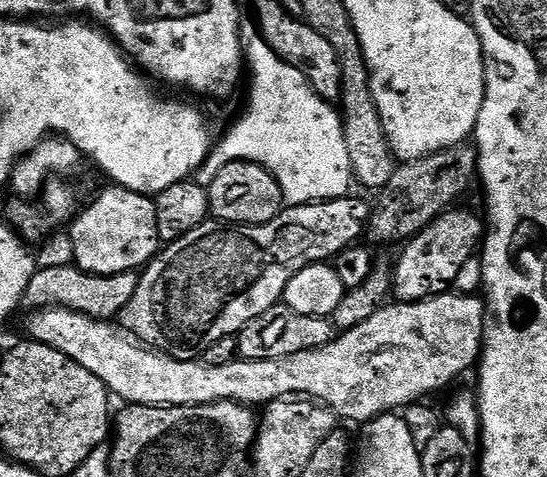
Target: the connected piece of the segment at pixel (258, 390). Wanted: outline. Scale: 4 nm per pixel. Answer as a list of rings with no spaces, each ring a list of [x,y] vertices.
[[[438,294],[427,300],[412,302],[389,302],[380,308],[367,322],[354,328],[344,329],[334,335],[327,346],[315,350],[303,350],[278,360],[230,359],[223,364],[202,364],[196,359],[176,360],[140,343],[124,340],[111,323],[101,318],[83,316],[66,308],[43,308],[32,313],[29,320],[30,341],[51,346],[67,358],[71,358],[83,370],[95,374],[114,397],[126,405],[147,404],[150,406],[195,406],[214,404],[216,400],[234,400],[246,406],[264,406],[272,400],[282,398],[308,398],[333,413],[334,417],[345,420],[368,422],[377,416],[396,413],[410,404],[424,401],[425,396],[445,388],[456,376],[461,376],[469,367],[474,367],[481,353],[485,303],[477,294]]]

